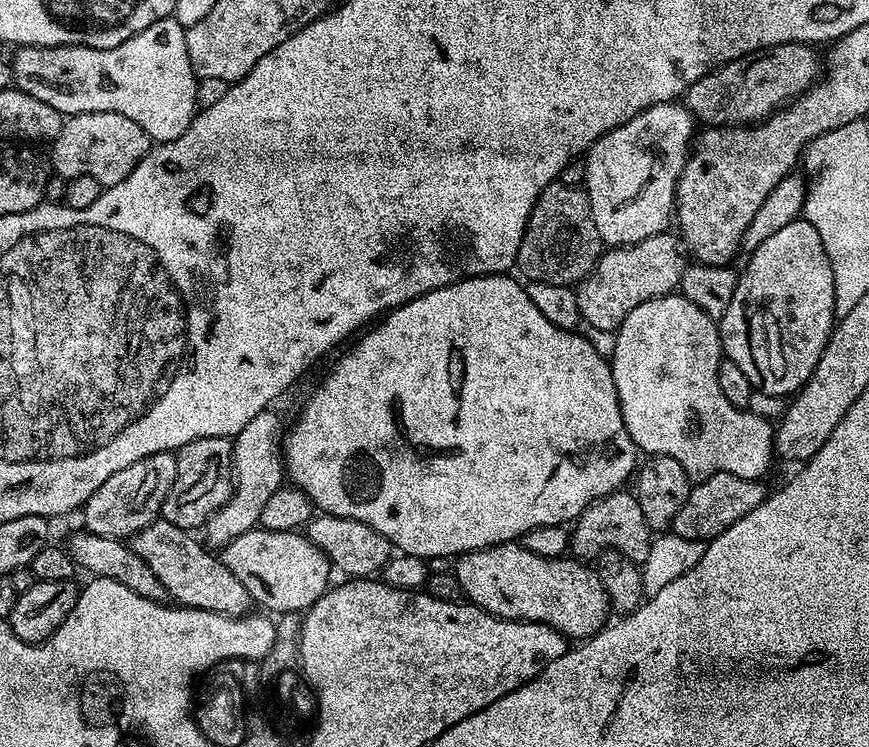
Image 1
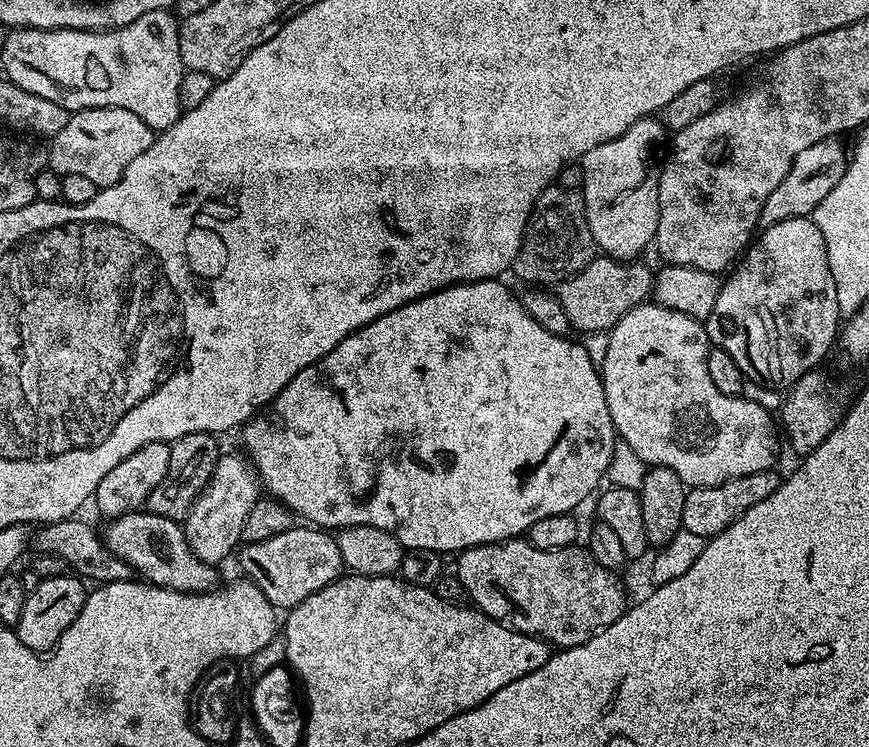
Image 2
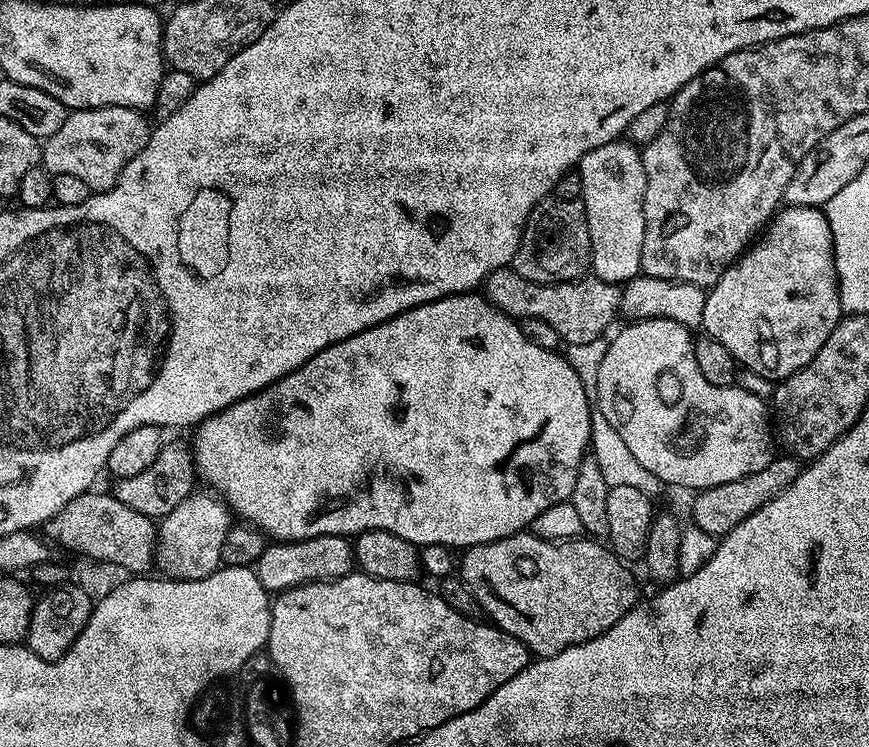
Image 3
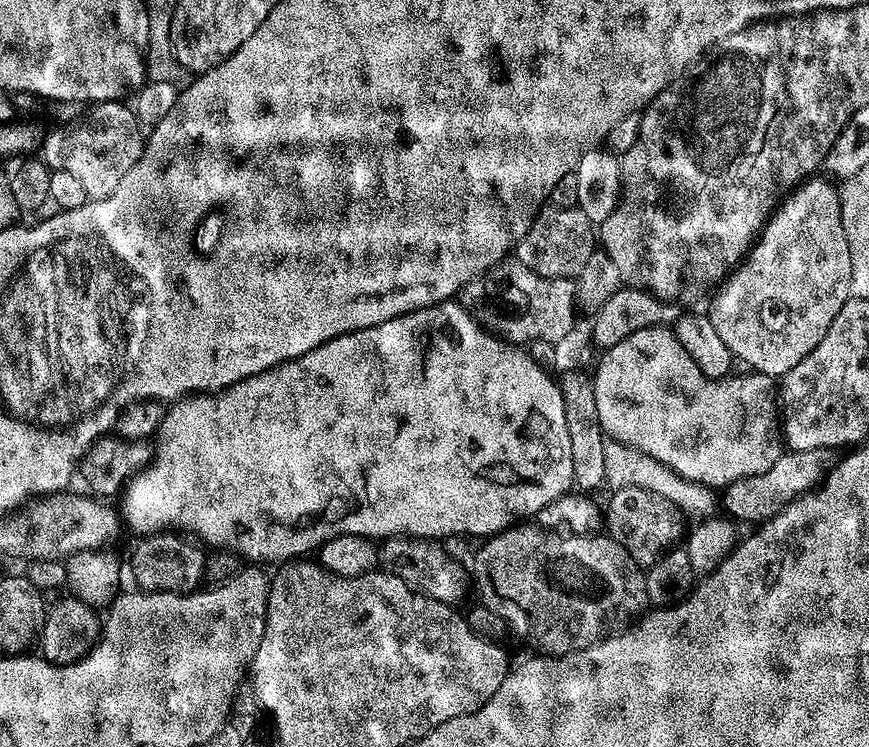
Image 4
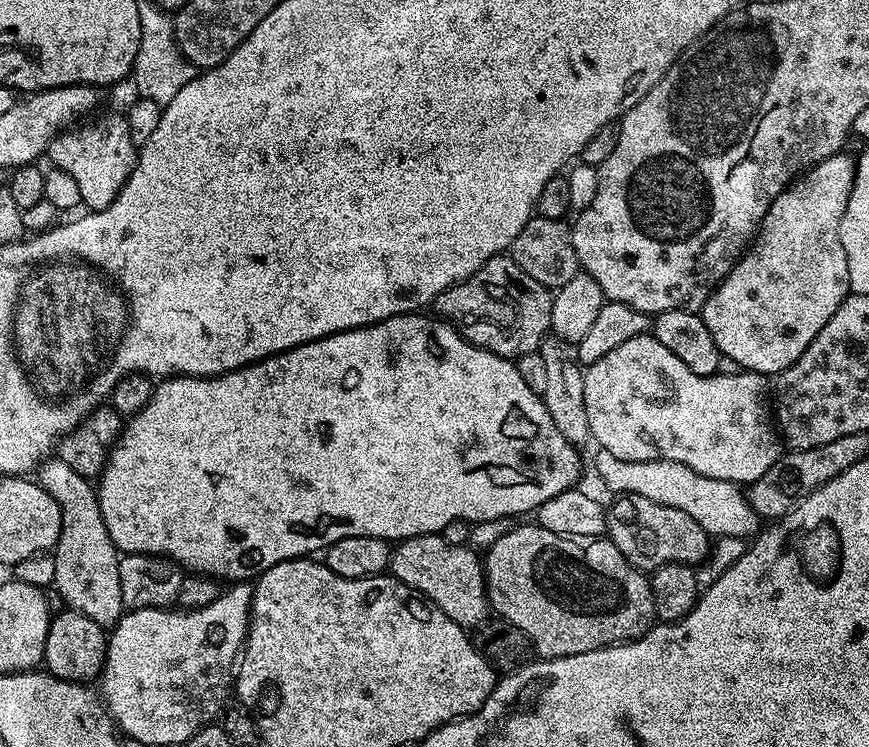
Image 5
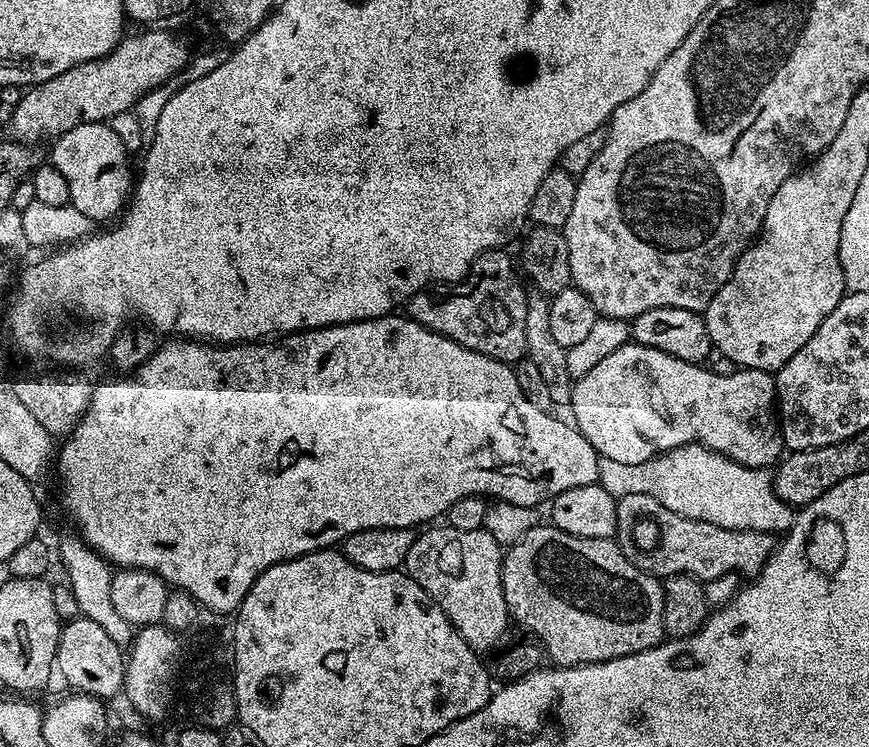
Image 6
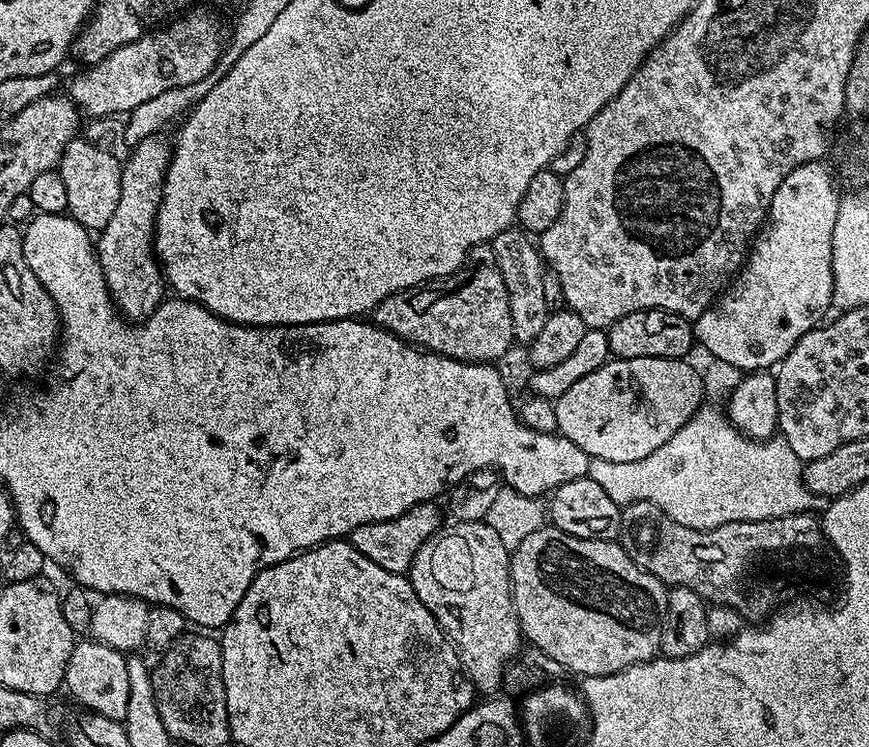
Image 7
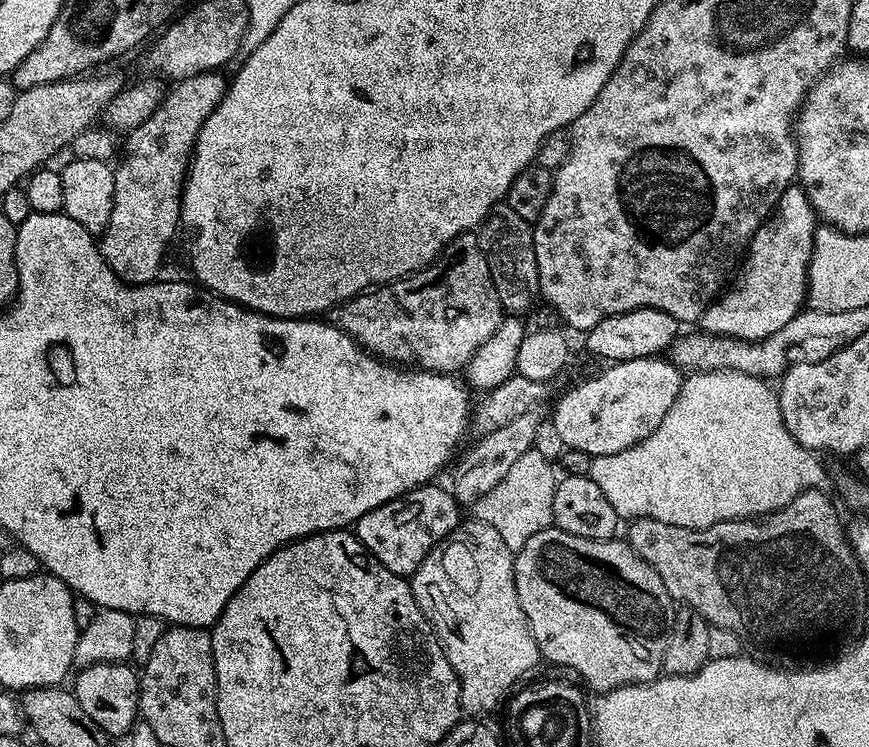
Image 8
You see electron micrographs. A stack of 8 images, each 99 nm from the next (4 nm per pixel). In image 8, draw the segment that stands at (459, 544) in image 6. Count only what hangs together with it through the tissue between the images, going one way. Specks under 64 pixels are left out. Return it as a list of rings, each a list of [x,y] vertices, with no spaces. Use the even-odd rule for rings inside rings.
[[[475,518],[467,520],[459,523],[447,537],[433,545],[416,573],[411,576],[410,583],[422,614],[432,623],[450,666],[454,666],[454,674],[460,683],[461,709],[480,718],[492,714],[500,703],[501,707],[513,689],[521,683],[519,680],[536,663],[541,663],[542,657],[538,642],[534,642],[534,634],[526,622],[526,614],[522,614],[522,602],[518,602],[513,552],[491,526],[486,526],[486,522]]]

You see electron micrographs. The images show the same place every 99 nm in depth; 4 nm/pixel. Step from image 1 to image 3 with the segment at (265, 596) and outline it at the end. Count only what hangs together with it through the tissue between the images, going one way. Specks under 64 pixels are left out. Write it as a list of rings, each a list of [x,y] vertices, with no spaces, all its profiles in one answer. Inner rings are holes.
[[[319,536],[305,540],[272,542],[265,547],[254,565],[258,582],[269,594],[279,594],[299,584],[313,584],[319,580],[337,580],[354,568],[353,541],[346,536]]]

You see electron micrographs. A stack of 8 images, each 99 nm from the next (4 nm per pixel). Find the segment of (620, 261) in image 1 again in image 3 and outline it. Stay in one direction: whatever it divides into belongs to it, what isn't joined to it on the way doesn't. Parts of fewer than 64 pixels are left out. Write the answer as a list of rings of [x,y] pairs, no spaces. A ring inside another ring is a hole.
[[[511,267],[491,272],[482,285],[482,292],[495,308],[502,310],[517,321],[541,320],[554,326],[554,330],[558,330],[561,341],[565,345],[594,343],[611,326],[612,319],[617,319],[620,309],[620,288],[605,280],[581,278],[570,280],[566,284],[535,284],[513,272]]]

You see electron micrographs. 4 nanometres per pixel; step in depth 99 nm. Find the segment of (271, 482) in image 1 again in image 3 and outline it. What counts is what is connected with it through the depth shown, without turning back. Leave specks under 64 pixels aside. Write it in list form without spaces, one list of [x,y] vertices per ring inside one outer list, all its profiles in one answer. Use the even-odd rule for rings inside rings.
[[[194,490],[170,514],[159,521],[156,529],[155,567],[161,568],[165,577],[174,580],[197,580],[214,574],[222,564],[222,542],[234,520],[223,500],[211,491]]]

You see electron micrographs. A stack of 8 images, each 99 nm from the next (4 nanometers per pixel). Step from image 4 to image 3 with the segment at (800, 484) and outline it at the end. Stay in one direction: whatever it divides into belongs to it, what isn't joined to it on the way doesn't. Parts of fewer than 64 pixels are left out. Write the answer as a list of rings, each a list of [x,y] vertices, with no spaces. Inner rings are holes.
[[[777,455],[769,464],[762,466],[762,470],[754,470],[754,474],[746,474],[746,478],[737,478],[735,482],[726,482],[722,486],[699,489],[695,493],[696,501],[692,504],[691,523],[697,528],[706,530],[706,534],[717,538],[723,538],[730,530],[734,530],[738,522],[750,518],[754,510],[766,506],[766,502],[782,494],[782,490],[786,490],[786,486],[790,486],[790,482],[798,478],[802,470],[801,461],[791,455],[783,455]]]

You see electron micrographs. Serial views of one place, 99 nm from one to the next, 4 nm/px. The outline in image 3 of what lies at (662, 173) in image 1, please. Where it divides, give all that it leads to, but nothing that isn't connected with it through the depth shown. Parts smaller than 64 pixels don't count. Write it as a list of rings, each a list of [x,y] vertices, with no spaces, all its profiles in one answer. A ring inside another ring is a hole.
[[[624,138],[612,140],[609,144],[598,146],[585,156],[581,156],[578,171],[582,178],[584,191],[582,203],[590,230],[591,275],[597,280],[605,280],[617,286],[623,285],[641,275],[640,254],[644,237],[644,191],[646,190],[646,172],[641,149]]]

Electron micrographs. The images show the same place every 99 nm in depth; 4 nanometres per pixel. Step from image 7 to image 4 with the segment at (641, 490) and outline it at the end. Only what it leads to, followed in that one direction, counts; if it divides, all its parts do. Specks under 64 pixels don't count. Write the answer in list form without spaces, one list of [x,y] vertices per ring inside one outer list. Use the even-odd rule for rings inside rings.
[[[608,438],[604,441],[606,450],[606,484],[609,489],[617,488],[637,488],[638,490],[650,490],[650,494],[662,494],[681,513],[688,512],[692,518],[707,518],[717,511],[718,496],[713,489],[705,484],[690,482],[677,476],[674,472],[669,472],[663,464],[652,460],[646,454],[639,452],[637,448],[626,446],[622,442]]]

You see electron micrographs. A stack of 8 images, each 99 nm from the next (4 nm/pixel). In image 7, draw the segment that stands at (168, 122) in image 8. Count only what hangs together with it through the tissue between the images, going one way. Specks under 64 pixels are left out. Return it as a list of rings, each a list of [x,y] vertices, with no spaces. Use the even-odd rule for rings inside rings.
[[[160,134],[146,137],[129,151],[122,164],[122,194],[118,194],[118,207],[94,240],[108,291],[120,315],[129,322],[150,318],[166,296],[166,281],[154,243],[156,215],[162,202],[168,163],[172,160],[172,149],[164,138]]]

